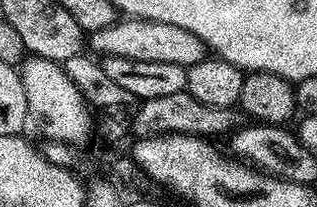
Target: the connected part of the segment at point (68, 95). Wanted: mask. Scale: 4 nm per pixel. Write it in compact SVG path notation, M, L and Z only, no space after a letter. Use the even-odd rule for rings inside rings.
M28 57L21 64L21 74L25 85L27 109L47 126L47 139L60 139L76 145L86 144L86 139L93 135L93 115L83 100L83 94L73 85L62 66L48 59Z

